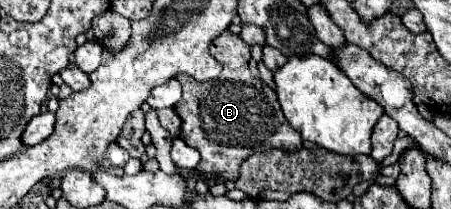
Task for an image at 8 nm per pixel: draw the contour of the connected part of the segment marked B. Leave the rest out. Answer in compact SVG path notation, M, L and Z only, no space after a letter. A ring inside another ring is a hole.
M224 31L212 41L210 53L222 63L222 73L208 83L198 83L190 75L176 75L182 83L182 99L176 105L176 113L182 119L180 137L198 153L202 161L198 171L204 173L208 187L216 183L228 183L238 179L238 167L258 151L266 149L298 149L302 147L302 135L286 123L274 89L270 89L258 73L256 61L250 55L250 45L232 31Z

